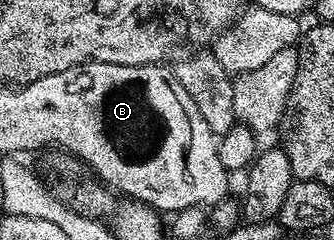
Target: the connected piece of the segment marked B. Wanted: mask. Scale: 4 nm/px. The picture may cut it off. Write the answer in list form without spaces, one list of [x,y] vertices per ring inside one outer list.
[[[167,73],[167,80],[169,92],[177,98],[175,116],[173,114],[163,116],[163,100],[149,98],[145,80],[127,80],[127,82],[113,86],[103,96],[103,100],[101,100],[101,132],[105,134],[105,140],[111,146],[113,154],[121,162],[125,162],[127,166],[141,166],[141,164],[153,160],[157,154],[163,154],[163,146],[171,134],[171,126],[169,126],[167,118],[179,118],[179,106],[181,106],[183,118],[187,120],[187,140],[181,150],[183,172],[185,172],[187,186],[191,186],[191,190],[195,194],[195,184],[203,186],[205,182],[209,182],[209,168],[215,168],[215,156],[219,156],[217,151],[218,135],[213,134],[211,128],[207,128],[207,124],[199,116],[199,108],[195,108],[191,96],[187,96],[183,84],[179,84],[176,73]]]

